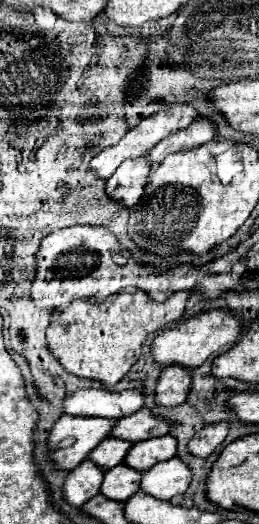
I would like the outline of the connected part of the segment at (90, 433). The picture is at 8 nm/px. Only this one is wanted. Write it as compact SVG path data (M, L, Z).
M60 416L48 432L48 458L58 470L76 468L104 438L116 420Z

